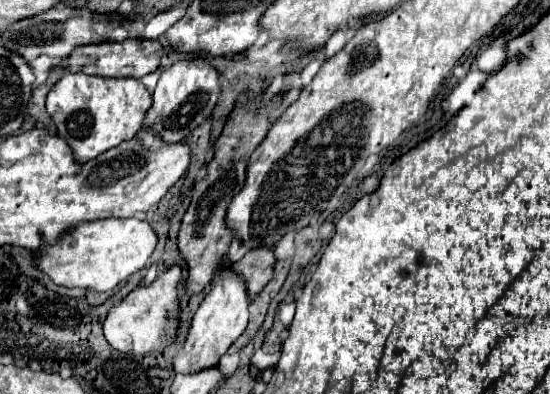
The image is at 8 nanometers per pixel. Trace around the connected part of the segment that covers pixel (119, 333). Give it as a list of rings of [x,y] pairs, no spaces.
[[[170,267],[150,287],[134,289],[120,305],[114,305],[104,321],[106,341],[120,353],[146,355],[150,351],[164,351],[174,343],[178,327],[178,281],[182,269]]]

